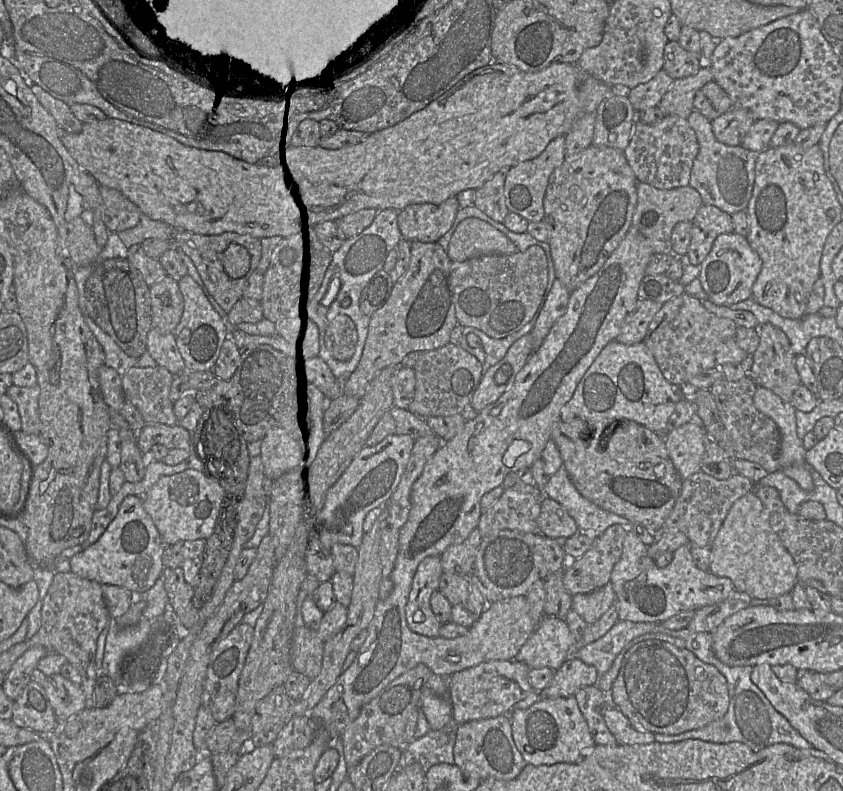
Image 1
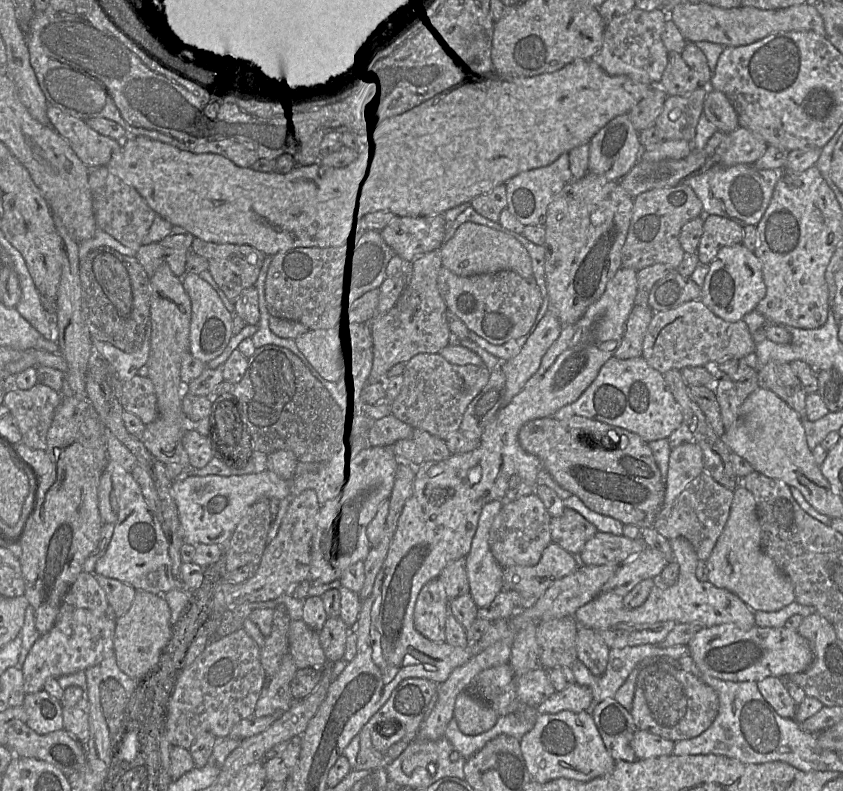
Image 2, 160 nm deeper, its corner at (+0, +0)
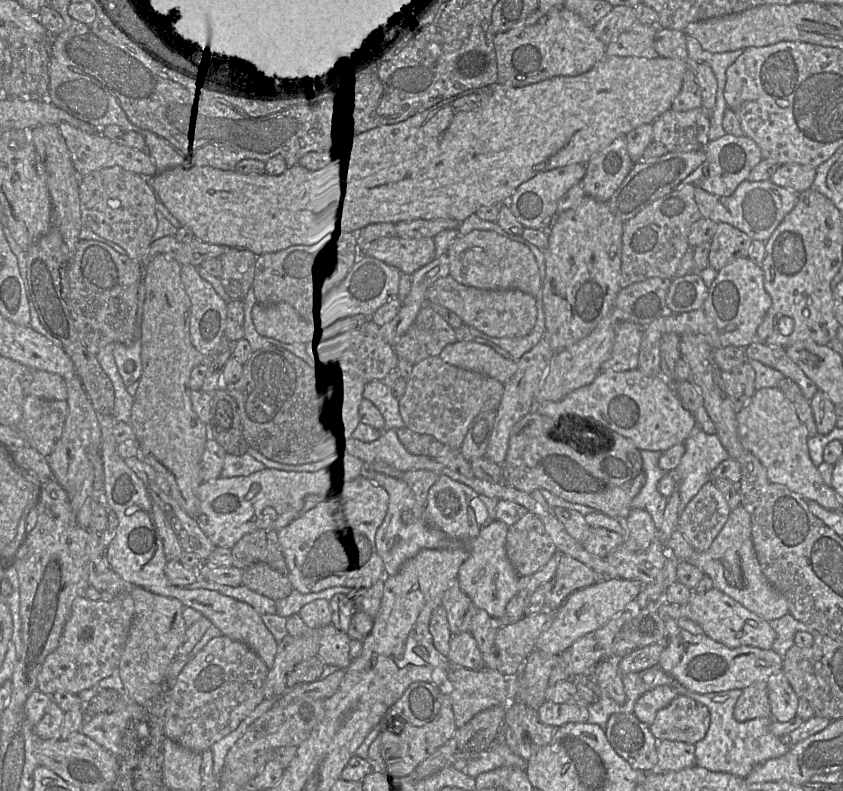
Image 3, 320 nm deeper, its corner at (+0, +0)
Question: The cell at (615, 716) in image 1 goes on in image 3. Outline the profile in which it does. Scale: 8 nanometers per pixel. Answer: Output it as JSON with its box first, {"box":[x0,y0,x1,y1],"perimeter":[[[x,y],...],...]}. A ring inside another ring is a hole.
{"box":[657,740,696,772],"perimeter":[[[663,740],[657,745],[660,772],[674,772],[696,765],[695,746],[681,741]]]}

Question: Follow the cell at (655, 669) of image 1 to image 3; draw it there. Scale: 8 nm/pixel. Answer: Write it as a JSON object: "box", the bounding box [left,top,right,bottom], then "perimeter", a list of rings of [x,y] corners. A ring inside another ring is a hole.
{"box":[649,695,710,745],"perimeter":[[[678,695],[668,706],[657,712],[649,728],[658,741],[681,741],[694,745],[706,736],[710,722],[710,711],[705,705],[687,696]]]}

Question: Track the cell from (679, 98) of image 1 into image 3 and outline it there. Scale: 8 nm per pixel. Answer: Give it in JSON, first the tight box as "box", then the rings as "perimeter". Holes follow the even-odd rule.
{"box":[653,108,710,152],"perimeter":[[[702,108],[688,111],[669,109],[661,114],[653,123],[653,141],[664,145],[668,152],[688,152],[704,148],[708,142],[710,118]]]}

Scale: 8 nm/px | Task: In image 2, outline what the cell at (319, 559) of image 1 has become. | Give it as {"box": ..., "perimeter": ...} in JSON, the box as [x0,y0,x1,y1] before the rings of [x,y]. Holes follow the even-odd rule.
{"box":[210,489,318,615],"perimeter":[[[305,489],[295,496],[283,517],[276,536],[267,542],[255,574],[241,583],[219,581],[210,601],[210,615],[221,615],[228,607],[242,603],[277,599],[291,584],[310,581],[308,544],[310,522],[318,508],[318,496],[313,489]]]}

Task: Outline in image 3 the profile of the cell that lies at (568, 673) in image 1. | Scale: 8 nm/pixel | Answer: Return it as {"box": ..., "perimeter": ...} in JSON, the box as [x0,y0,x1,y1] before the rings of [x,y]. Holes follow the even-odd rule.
{"box":[539,701,589,727],"perimeter":[[[546,701],[539,709],[540,721],[549,726],[560,727],[568,723],[586,723],[589,720],[587,705],[555,703]]]}

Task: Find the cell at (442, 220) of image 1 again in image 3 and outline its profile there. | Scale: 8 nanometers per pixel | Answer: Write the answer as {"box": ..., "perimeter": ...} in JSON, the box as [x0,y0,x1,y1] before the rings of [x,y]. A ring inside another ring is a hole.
{"box":[365,237,436,275],"perimeter":[[[385,237],[371,243],[366,248],[365,255],[408,275],[412,275],[436,258],[434,238],[430,237]]]}

